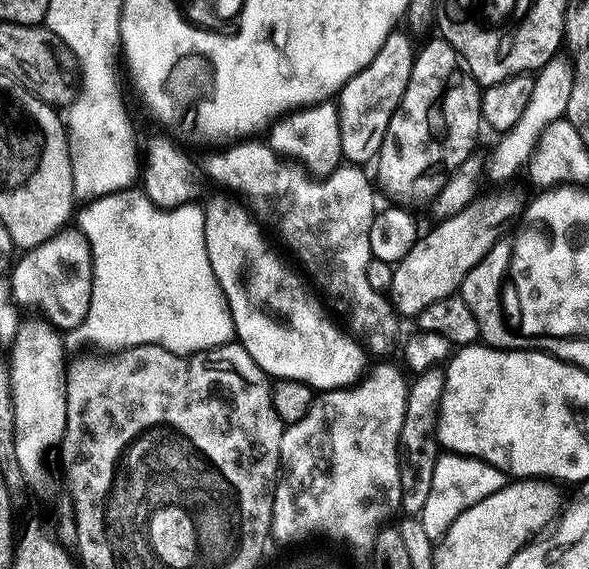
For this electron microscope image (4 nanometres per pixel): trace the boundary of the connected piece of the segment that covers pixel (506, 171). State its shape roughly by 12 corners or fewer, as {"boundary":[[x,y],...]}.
{"boundary":[[550,58],[533,96],[489,158],[489,174],[509,178],[535,153],[541,132],[564,117],[572,60]]}

